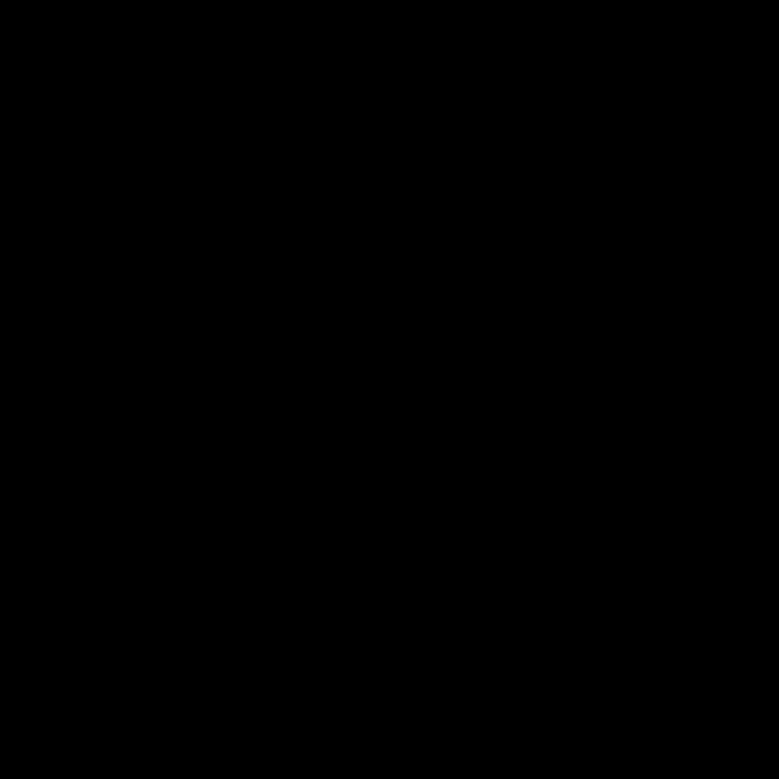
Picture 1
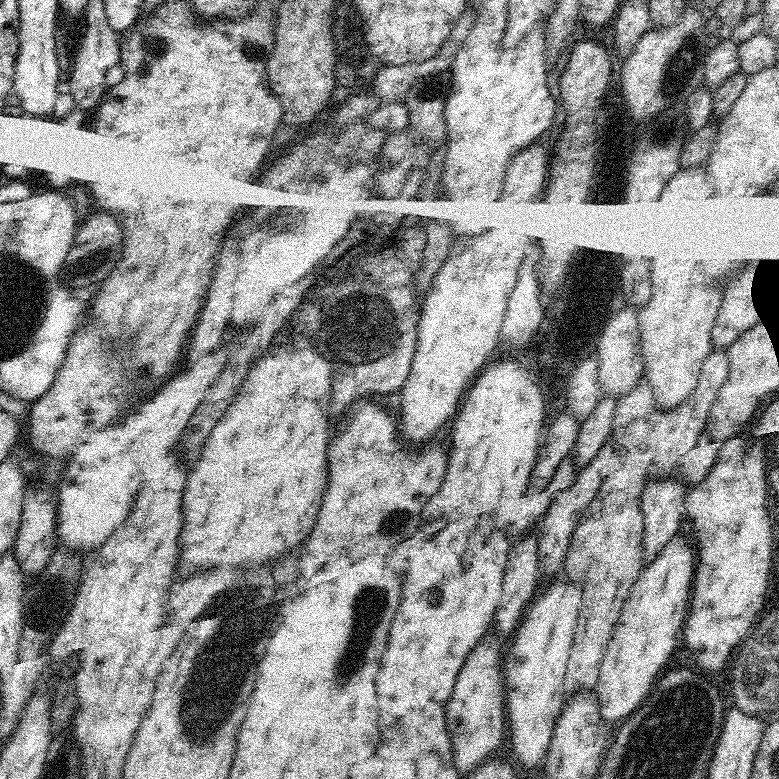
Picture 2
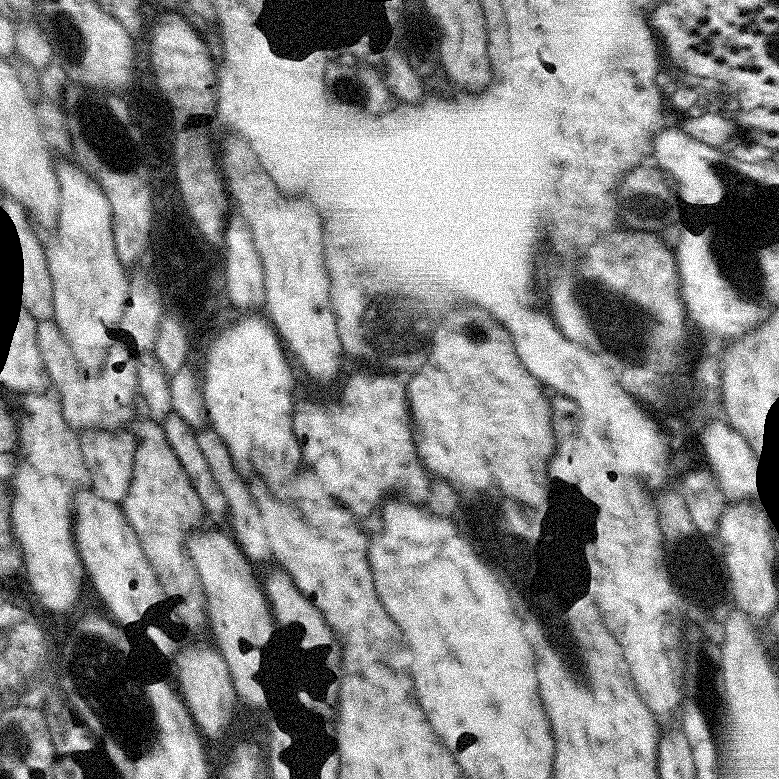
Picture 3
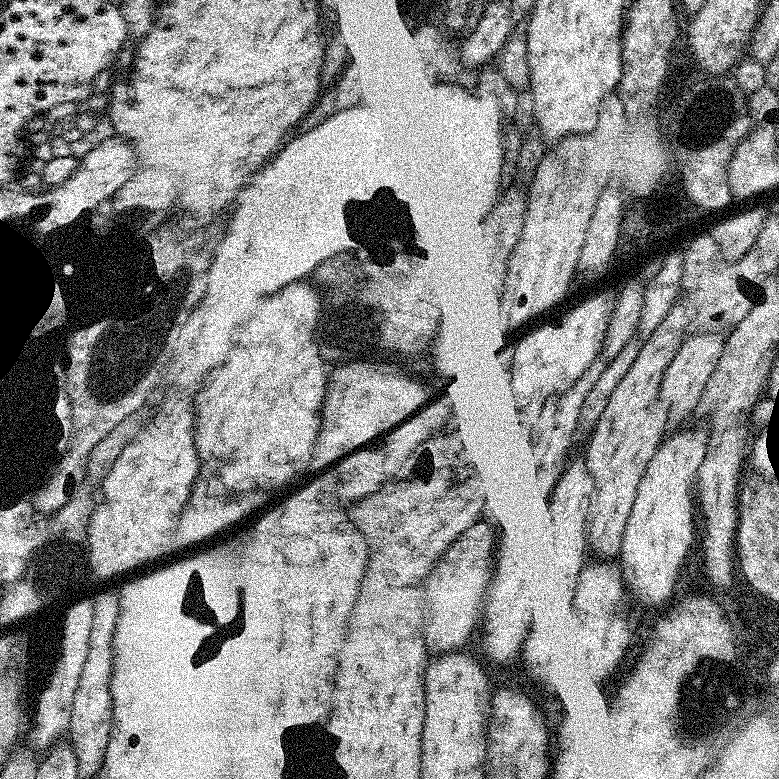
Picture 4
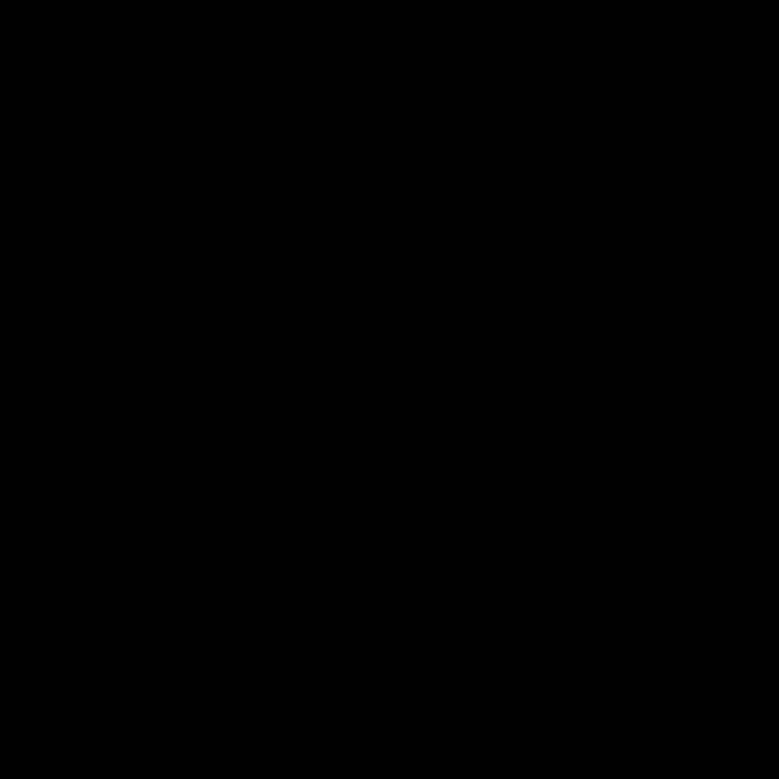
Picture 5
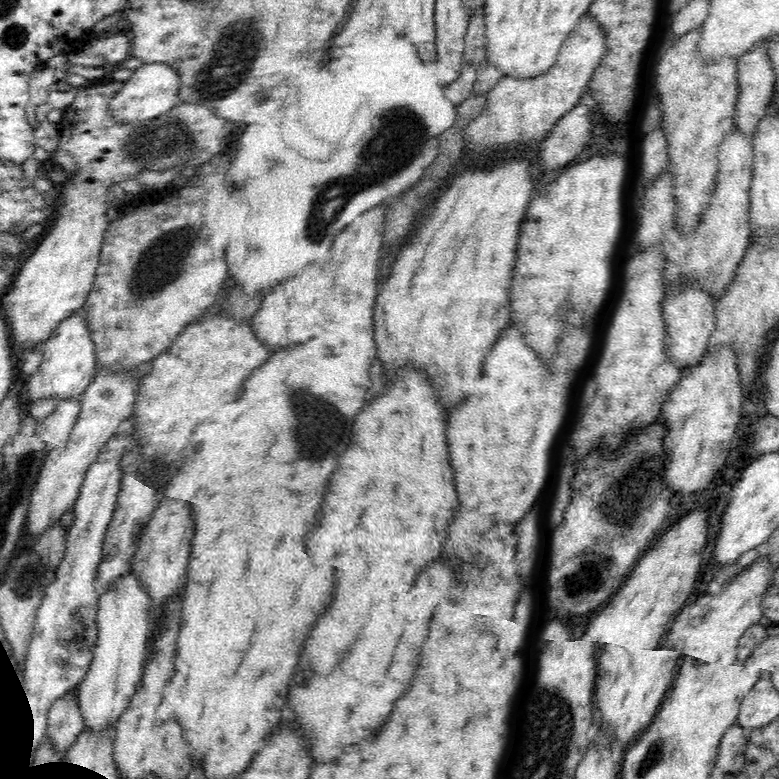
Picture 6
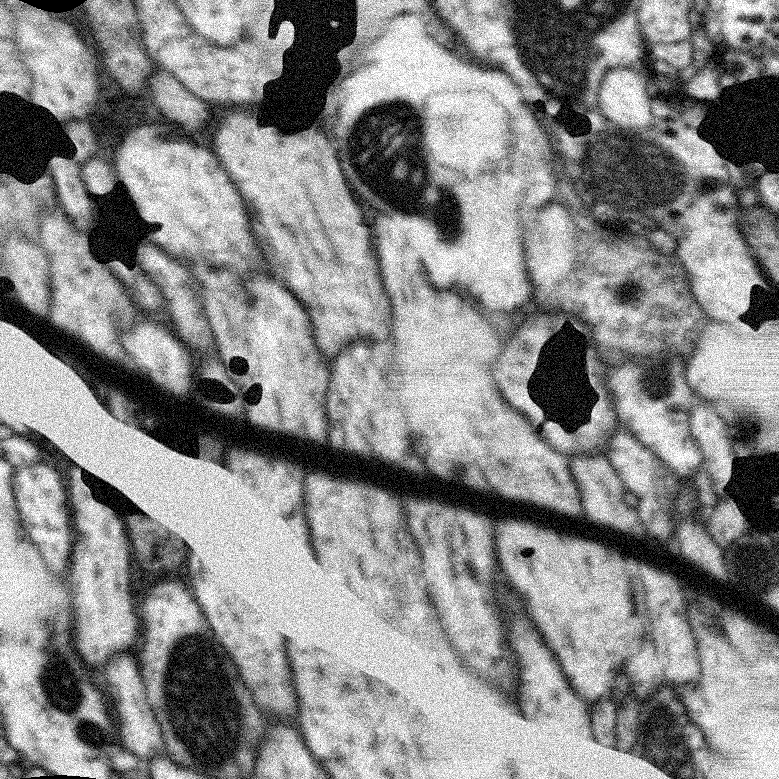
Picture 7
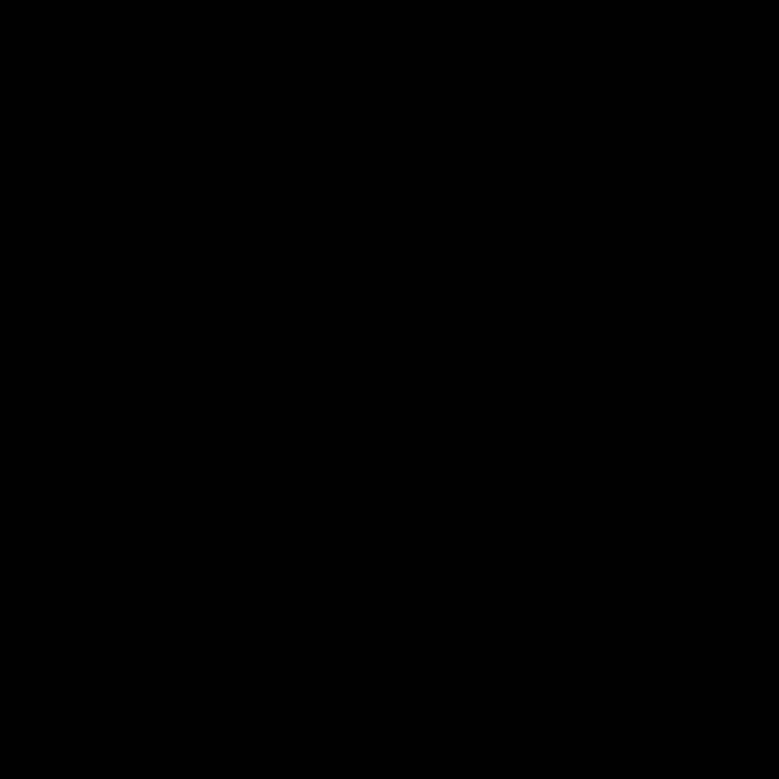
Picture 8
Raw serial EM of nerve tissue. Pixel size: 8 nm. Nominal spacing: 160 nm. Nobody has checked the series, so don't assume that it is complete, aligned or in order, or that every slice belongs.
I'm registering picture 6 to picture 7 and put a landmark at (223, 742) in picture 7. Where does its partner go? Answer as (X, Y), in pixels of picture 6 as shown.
(524, 766)

